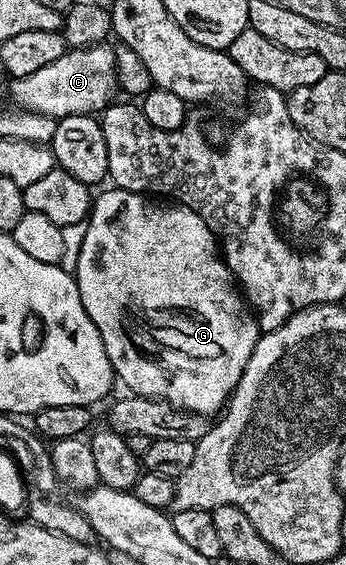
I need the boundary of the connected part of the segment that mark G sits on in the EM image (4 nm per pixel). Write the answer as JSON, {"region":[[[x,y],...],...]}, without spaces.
{"region":[[[114,186],[104,187],[103,190],[100,196],[98,193],[94,197],[91,215],[85,221],[85,242],[81,242],[81,254],[77,258],[73,275],[75,285],[79,287],[81,302],[85,306],[85,314],[89,314],[93,326],[97,326],[101,334],[101,342],[105,342],[105,354],[109,354],[109,362],[113,366],[118,383],[124,384],[127,387],[126,391],[136,396],[163,400],[166,404],[183,409],[184,412],[196,412],[198,416],[214,417],[214,412],[218,413],[231,399],[231,394],[235,391],[237,382],[253,354],[253,346],[259,341],[261,333],[256,313],[249,307],[244,293],[237,287],[235,275],[227,269],[227,262],[221,255],[215,235],[192,208],[174,202],[155,202],[159,204],[151,204],[147,208],[146,202],[143,201],[146,199],[138,192]]]}

